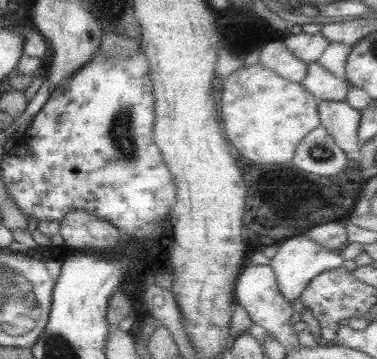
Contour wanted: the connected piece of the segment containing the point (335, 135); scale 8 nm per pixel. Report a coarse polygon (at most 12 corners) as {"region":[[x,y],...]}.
{"region":[[319,101],[320,125],[347,155],[358,144],[360,111]]}

